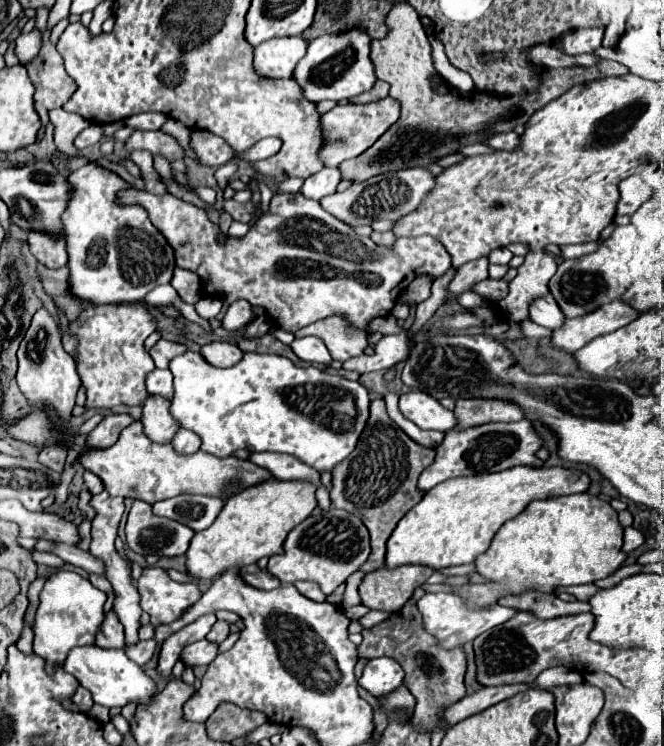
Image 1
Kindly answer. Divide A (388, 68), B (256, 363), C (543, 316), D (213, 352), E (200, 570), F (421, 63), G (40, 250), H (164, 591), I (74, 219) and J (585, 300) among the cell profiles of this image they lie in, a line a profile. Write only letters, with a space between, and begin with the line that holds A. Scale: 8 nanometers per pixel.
A F
B
C
D
E
G
H
I
J

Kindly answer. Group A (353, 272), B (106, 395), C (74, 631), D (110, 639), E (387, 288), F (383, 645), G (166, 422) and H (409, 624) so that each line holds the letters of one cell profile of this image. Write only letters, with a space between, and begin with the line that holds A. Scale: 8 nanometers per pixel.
A E
B
C
D
F H
G

